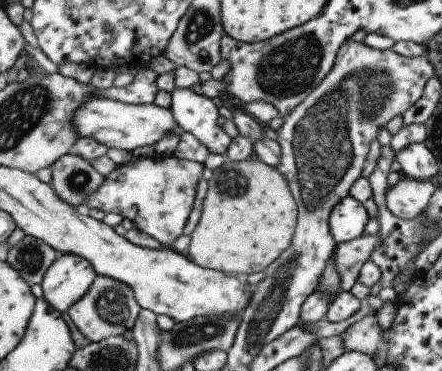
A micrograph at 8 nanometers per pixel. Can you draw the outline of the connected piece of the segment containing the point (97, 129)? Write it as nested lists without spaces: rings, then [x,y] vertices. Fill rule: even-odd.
[[[94,98],[85,105],[82,105],[76,111],[73,123],[79,130],[80,137],[94,137],[101,143],[107,144],[110,148],[124,149],[130,153],[131,150],[136,150],[138,146],[152,146],[159,143],[164,137],[172,133],[180,132],[182,136],[183,131],[179,122],[176,120],[175,114],[171,107],[163,108],[156,106],[156,104],[130,104],[124,101],[109,100],[108,98]]]

